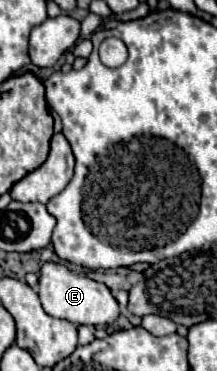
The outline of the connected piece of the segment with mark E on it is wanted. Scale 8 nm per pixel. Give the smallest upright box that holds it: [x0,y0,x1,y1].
[39,262,119,326]

